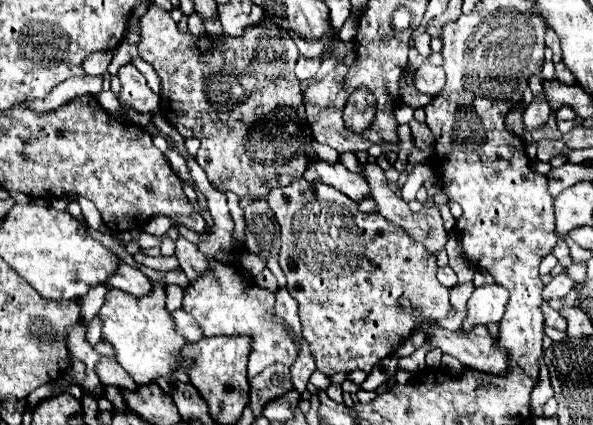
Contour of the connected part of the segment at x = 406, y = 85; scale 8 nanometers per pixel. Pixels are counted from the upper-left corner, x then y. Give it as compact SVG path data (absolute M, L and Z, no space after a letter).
M403 78L401 80L401 100L413 108L419 108L426 106L433 99L432 95L420 93L411 78Z

